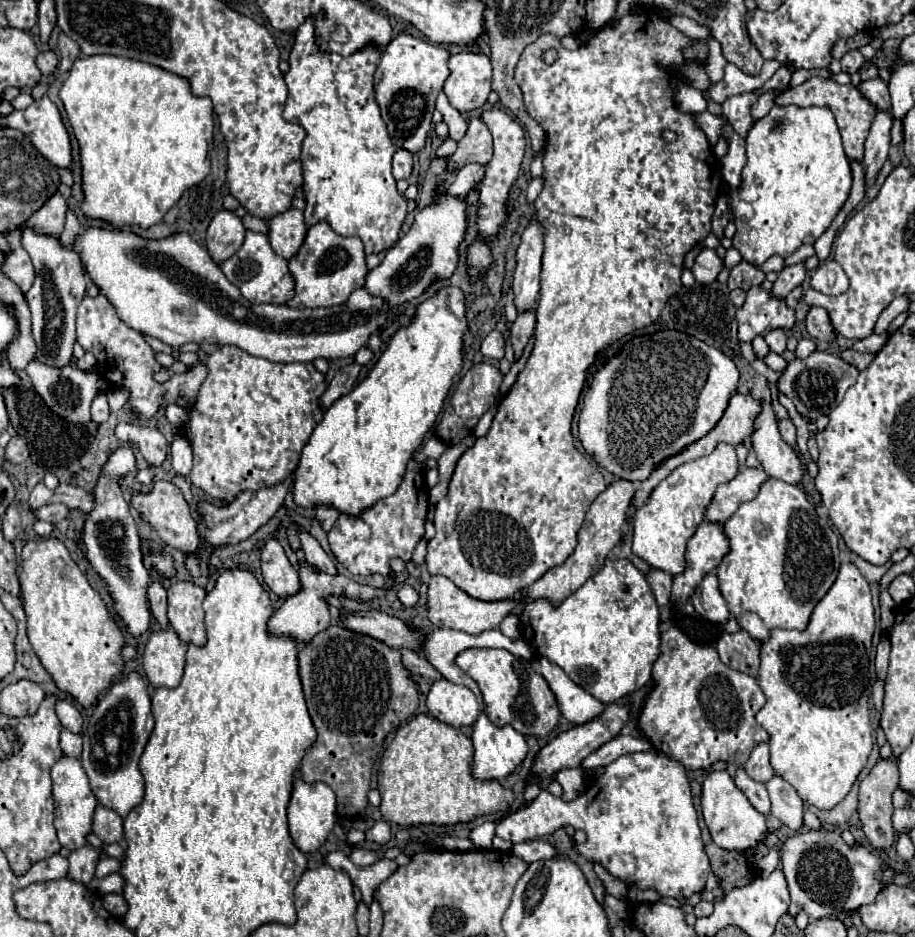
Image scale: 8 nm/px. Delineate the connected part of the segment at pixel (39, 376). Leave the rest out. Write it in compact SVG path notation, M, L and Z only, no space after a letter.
M32 360L26 366L26 374L32 380L32 386L36 388L36 392L42 396L46 406L56 416L60 416L62 420L76 424L76 426L86 426L90 422L90 406L92 406L94 394L98 392L98 380L96 380L94 372L84 372L74 366L54 368L54 366L48 366L40 360Z

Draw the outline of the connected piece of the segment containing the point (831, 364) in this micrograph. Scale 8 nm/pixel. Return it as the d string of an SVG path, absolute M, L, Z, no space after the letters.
M812 352L804 360L792 360L786 370L782 372L778 380L780 392L784 392L796 406L796 410L808 418L816 420L818 416L828 416L844 398L846 390L856 382L858 368L844 362L840 356L834 356L830 352Z

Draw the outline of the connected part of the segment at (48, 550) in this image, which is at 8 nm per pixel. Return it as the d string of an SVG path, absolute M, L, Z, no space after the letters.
M56 538L30 540L22 550L22 560L24 564L20 574L20 590L28 620L30 644L36 656L42 660L46 672L56 682L58 690L70 694L82 708L92 708L98 696L114 684L116 676L124 674L124 660L122 660L122 648L126 644L124 626L108 610L98 592L88 584L86 576L82 574L78 564L70 556L68 548L60 540Z

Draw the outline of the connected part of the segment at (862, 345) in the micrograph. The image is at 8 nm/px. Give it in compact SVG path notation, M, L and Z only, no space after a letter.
M888 332L874 334L874 336L868 336L866 340L856 340L856 344L854 344L852 348L858 350L858 352L870 352L870 354L876 354L876 352L884 346L886 338L888 338Z

